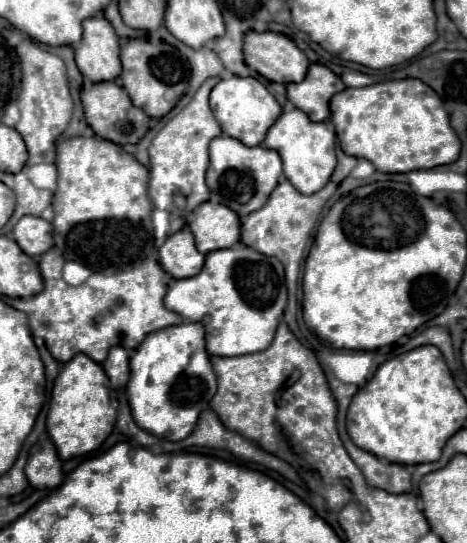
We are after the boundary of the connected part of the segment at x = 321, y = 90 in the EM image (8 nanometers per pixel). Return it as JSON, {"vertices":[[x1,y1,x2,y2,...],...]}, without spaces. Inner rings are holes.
{"vertices":[[320,63,310,65,304,81,286,85,288,101,300,111,304,111,312,121,328,119,328,101,342,89,346,89,342,79]]}

